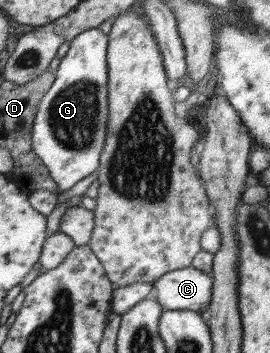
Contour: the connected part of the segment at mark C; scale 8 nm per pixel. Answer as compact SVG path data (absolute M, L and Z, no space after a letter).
M196 267L170 271L154 283L155 295L166 310L202 311L213 300L213 275Z

